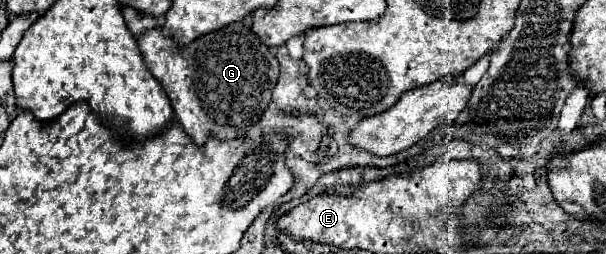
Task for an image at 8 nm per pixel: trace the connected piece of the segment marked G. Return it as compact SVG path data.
M235 22L201 36L183 50L163 36L161 28L145 32L137 42L145 66L167 92L177 122L197 146L203 146L209 136L219 140L243 138L271 102L279 62L253 34L249 22Z

